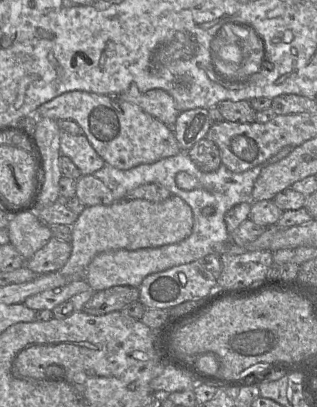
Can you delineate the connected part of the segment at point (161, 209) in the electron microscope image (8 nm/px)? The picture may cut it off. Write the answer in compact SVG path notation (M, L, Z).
M171 196L162 202L122 199L110 205L88 206L72 225L72 252L67 263L58 272L67 276L82 276L85 279L86 269L98 254L179 243L190 236L193 223L191 207L178 196Z

